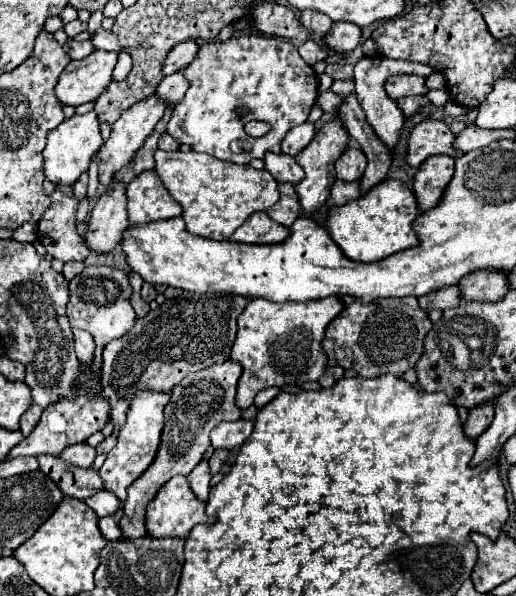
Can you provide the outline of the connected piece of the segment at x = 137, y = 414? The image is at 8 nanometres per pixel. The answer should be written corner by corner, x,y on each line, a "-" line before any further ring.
139,391
131,399
131,407
127,411
125,425
121,427
121,431
117,435
117,445
111,449
111,453
107,455
107,459
99,471
105,491
111,491
113,495
117,495
119,501
125,501
127,487
139,475
143,475
143,471
147,471
147,467
155,459
155,451
159,447
159,439
161,439
161,431
163,431
163,407
169,403
169,397
171,397
169,391
163,391
163,393

